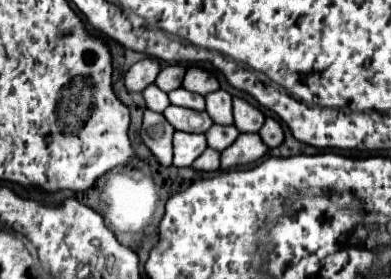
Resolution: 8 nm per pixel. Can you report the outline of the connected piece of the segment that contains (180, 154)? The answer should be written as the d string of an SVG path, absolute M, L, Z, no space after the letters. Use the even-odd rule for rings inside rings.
M175 131L173 135L173 165L189 167L207 149L205 135Z

